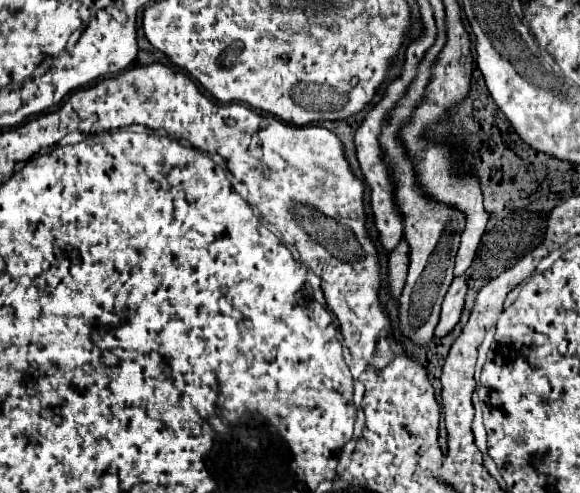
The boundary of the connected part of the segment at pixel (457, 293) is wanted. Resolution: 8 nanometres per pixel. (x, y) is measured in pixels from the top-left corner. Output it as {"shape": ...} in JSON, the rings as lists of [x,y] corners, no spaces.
{"shape":[[[458,277],[458,279],[452,281],[452,285],[450,285],[446,297],[444,297],[444,303],[442,303],[440,321],[438,321],[436,331],[434,331],[434,337],[436,337],[436,339],[442,339],[442,337],[446,337],[448,333],[452,333],[452,329],[454,329],[456,323],[460,321],[466,291],[468,291],[468,287],[466,287],[466,279],[464,279],[464,277]]]}

